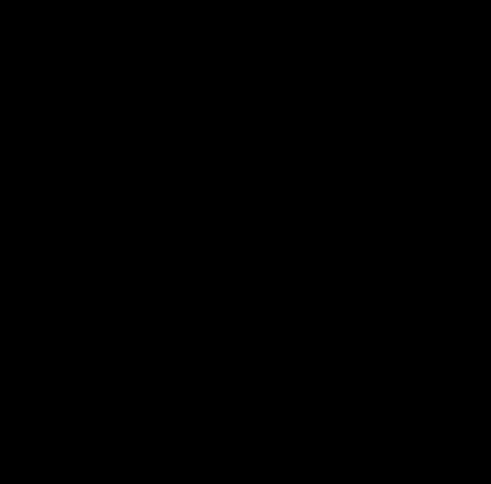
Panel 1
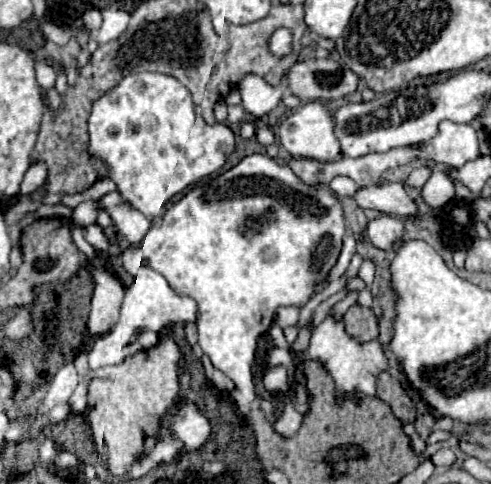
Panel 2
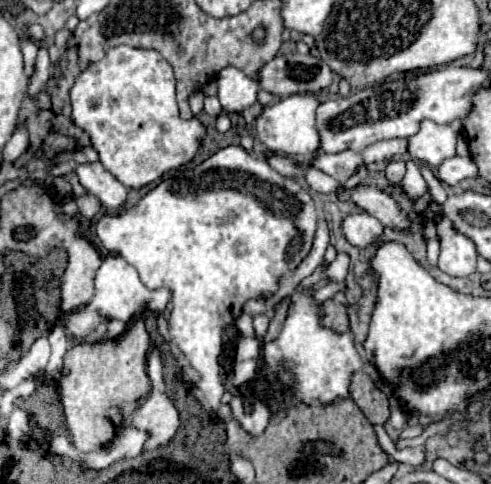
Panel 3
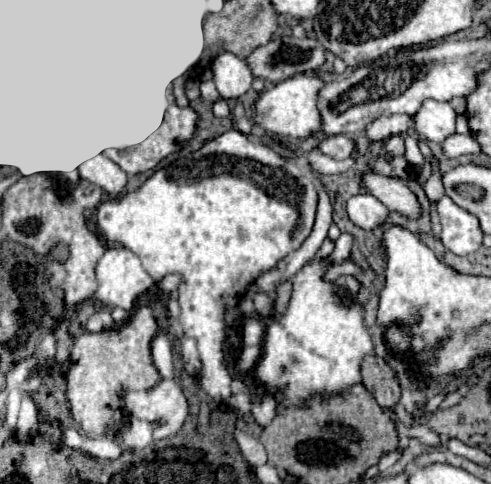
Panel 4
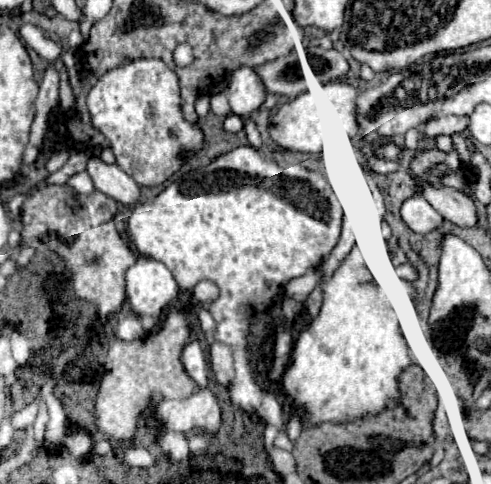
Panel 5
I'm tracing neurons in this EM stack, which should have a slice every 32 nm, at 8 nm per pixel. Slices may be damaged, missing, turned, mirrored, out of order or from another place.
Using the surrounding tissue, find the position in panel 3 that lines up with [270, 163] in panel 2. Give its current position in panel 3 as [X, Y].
[246, 156]

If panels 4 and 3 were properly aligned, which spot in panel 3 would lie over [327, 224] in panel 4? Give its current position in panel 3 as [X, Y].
[324, 243]

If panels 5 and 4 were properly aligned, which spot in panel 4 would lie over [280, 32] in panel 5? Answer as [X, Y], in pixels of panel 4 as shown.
[259, 21]

